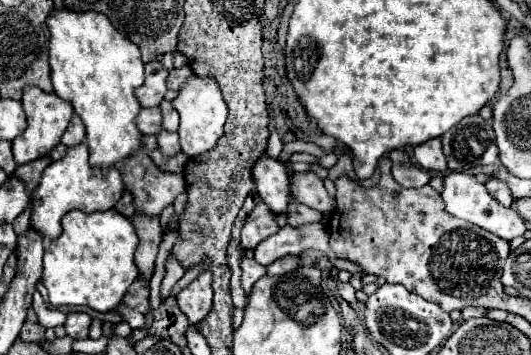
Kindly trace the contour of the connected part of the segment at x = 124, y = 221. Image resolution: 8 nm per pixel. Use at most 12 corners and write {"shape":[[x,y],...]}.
{"shape":[[69,211],[47,243],[51,305],[115,309],[139,275],[133,223]]}

